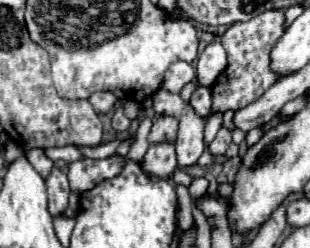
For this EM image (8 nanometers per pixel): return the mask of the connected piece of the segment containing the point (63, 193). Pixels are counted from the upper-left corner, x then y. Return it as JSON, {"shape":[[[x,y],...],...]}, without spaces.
{"shape":[[[54,167],[50,177],[46,179],[48,187],[48,211],[52,217],[60,217],[68,209],[68,197],[70,197],[70,187],[66,175]]]}

